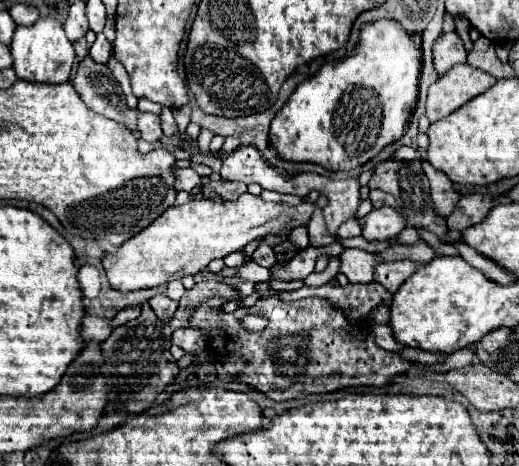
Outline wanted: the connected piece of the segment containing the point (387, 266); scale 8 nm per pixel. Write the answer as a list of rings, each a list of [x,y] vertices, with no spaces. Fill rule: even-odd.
[[[387,261],[375,267],[375,281],[381,283],[389,293],[395,293],[401,283],[417,271],[413,261]]]

